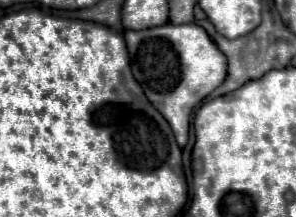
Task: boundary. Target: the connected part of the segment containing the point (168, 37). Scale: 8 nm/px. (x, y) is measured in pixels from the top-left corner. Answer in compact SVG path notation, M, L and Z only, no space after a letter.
M195 23L151 27L143 31L125 31L131 69L155 109L171 123L179 147L187 145L189 119L197 103L213 93L227 77L227 57L219 51L207 31Z

